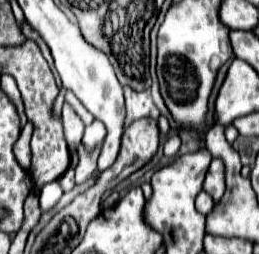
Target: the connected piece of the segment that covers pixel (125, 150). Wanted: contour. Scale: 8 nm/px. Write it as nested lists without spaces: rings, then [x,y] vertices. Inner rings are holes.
[[[151,117],[133,121],[127,127],[125,135],[123,135],[121,153],[119,153],[117,161],[107,171],[103,171],[101,177],[95,181],[95,185],[91,187],[95,195],[101,195],[99,197],[99,209],[101,209],[103,193],[107,189],[117,187],[131,173],[135,173],[137,169],[147,165],[155,157],[157,149],[159,149],[159,127],[157,127],[157,121],[151,119]]]

